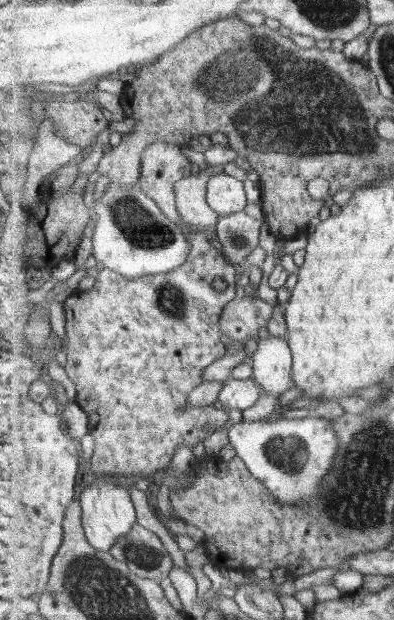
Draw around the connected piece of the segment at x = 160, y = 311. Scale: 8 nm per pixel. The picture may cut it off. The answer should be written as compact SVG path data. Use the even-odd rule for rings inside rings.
M187 229L187 237L192 241L193 255L174 271L157 275L146 275L136 281L118 281L116 301L114 301L114 283L118 273L104 269L96 281L96 285L75 296L65 299L62 307L65 314L65 351L67 363L64 371L78 389L77 405L86 412L89 433L94 437L95 448L91 461L96 465L108 465L112 469L126 469L127 478L133 480L142 475L159 477L174 459L174 453L180 445L188 448L196 447L200 441L219 431L219 425L228 416L220 410L216 419L206 413L194 413L188 395L204 382L206 369L225 357L228 352L220 341L221 314L226 305L238 297L240 291L236 285L236 269L224 255L216 257L212 249L208 231L192 231ZM216 277L226 281L227 287L218 292L212 289Z

